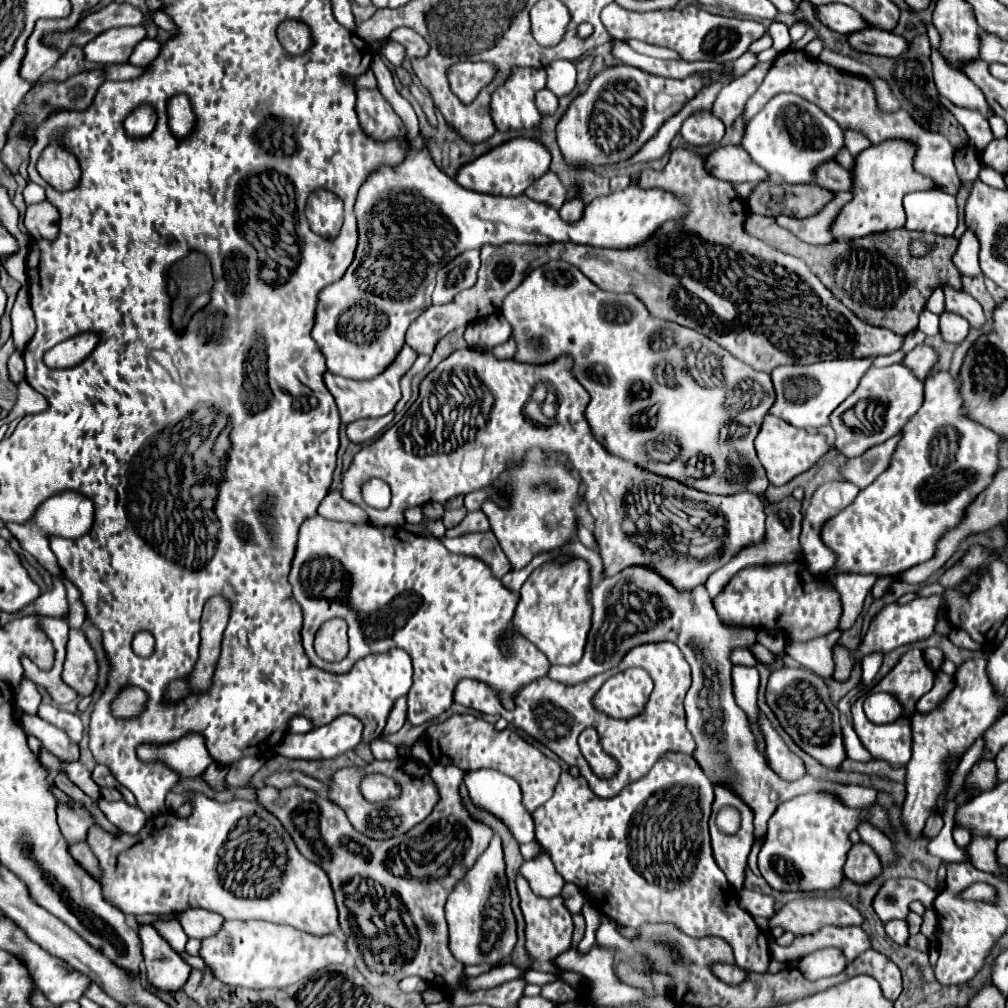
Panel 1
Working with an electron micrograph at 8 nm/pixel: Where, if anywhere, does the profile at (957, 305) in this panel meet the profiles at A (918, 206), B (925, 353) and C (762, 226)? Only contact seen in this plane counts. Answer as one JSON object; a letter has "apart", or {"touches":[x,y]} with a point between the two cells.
{"A":"apart","B":"apart","C":{"touches":[953,288]}}

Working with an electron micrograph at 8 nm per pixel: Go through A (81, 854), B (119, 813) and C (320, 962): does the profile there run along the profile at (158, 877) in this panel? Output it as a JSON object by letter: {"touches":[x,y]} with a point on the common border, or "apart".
{"A":{"touches":[97,858]},"B":{"touches":[136,832]},"C":{"touches":[292,927]}}

